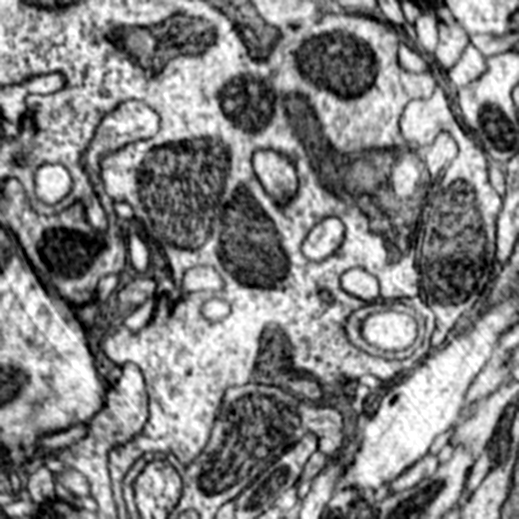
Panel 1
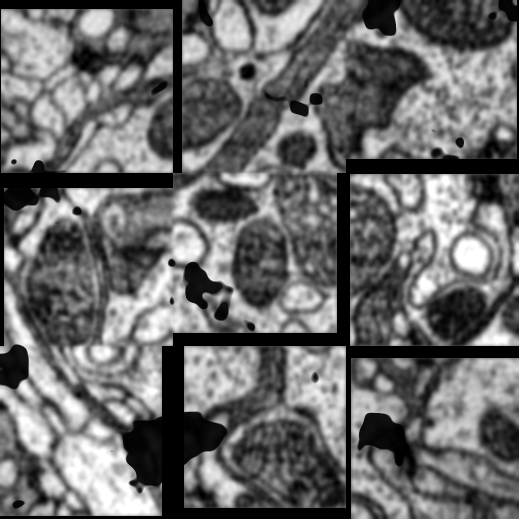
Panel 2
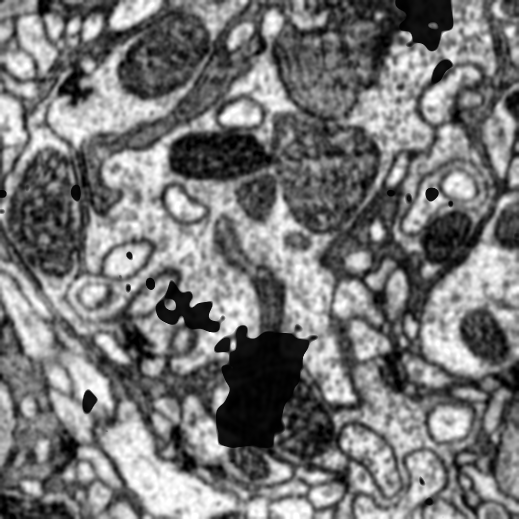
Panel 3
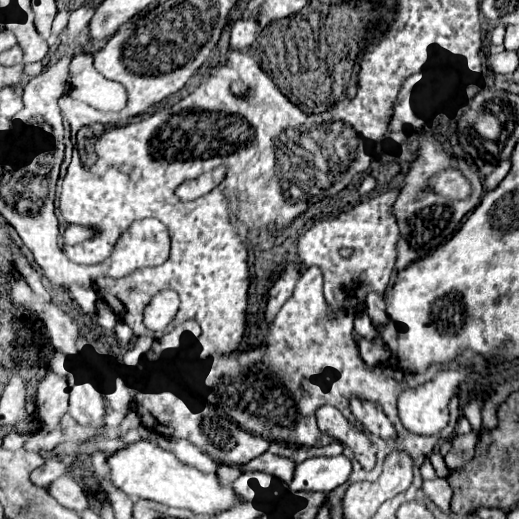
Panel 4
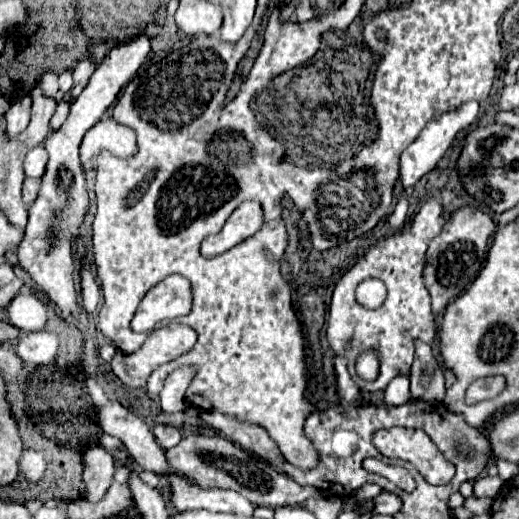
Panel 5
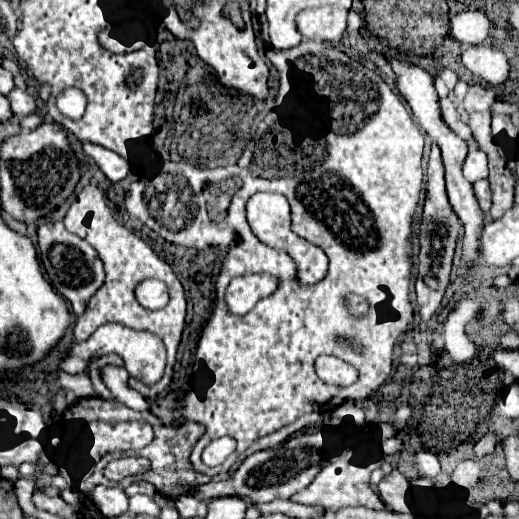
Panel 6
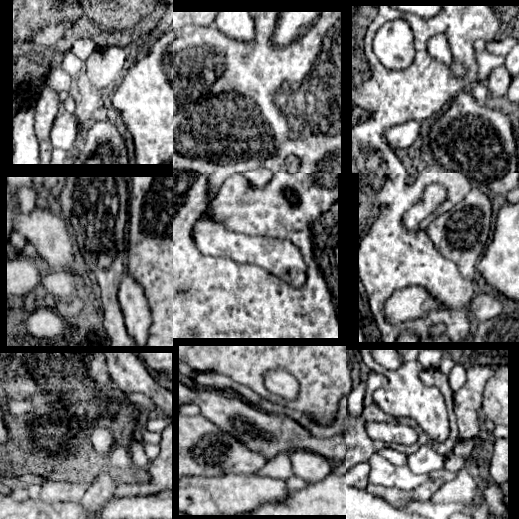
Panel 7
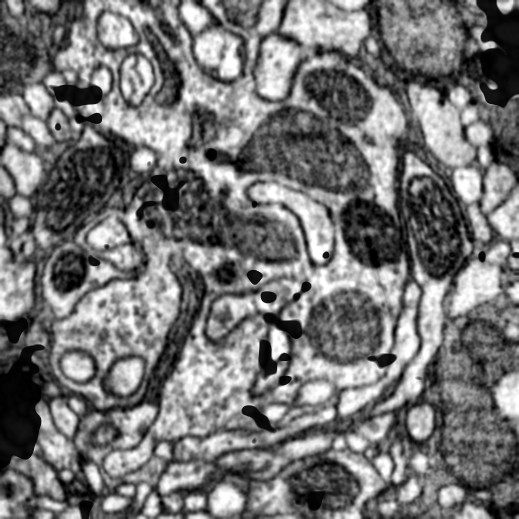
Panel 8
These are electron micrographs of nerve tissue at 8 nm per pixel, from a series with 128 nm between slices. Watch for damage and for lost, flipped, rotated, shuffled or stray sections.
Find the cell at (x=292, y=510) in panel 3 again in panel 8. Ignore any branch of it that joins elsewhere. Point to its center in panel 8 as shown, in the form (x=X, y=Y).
(x=226, y=501)

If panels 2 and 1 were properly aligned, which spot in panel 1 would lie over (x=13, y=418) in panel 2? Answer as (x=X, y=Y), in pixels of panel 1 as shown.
(x=490, y=388)

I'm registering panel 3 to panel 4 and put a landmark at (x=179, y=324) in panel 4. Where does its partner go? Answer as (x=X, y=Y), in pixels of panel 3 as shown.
(x=205, y=354)

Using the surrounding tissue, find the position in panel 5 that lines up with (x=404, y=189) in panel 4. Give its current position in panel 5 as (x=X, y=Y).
(x=429, y=228)

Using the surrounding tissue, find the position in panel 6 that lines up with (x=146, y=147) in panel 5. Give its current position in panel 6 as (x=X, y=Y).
(x=372, y=147)

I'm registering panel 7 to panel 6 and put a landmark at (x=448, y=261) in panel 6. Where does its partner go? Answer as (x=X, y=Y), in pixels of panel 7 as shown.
(x=85, y=237)

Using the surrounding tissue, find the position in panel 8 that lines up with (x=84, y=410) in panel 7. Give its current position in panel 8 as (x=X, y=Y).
(x=444, y=426)

